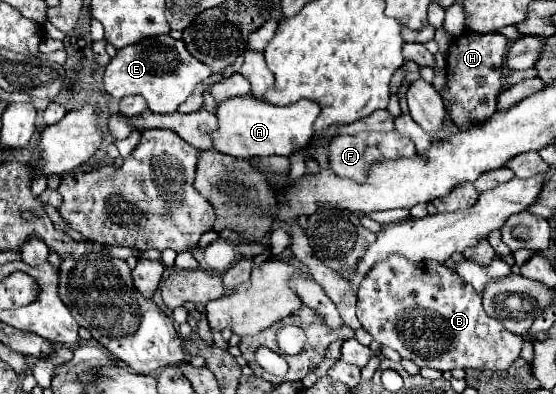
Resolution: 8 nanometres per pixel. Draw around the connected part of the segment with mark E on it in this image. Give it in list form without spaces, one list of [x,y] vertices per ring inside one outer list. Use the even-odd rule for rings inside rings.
[[[168,34],[144,38],[138,44],[118,50],[118,54],[110,60],[104,72],[104,90],[114,98],[124,98],[130,94],[140,94],[148,100],[148,108],[152,112],[170,114],[176,112],[180,104],[192,96],[194,88],[208,80],[214,72],[196,60],[184,46],[182,40],[174,40]]]

